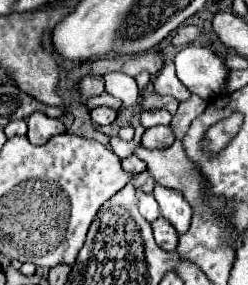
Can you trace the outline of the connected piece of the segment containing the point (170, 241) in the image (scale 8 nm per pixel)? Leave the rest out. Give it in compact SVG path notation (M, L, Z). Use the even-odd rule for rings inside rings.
M158 217L158 219L152 223L152 231L154 231L156 243L158 243L162 249L166 249L166 251L174 251L174 249L176 249L178 233L176 233L176 229L174 229L164 217Z

